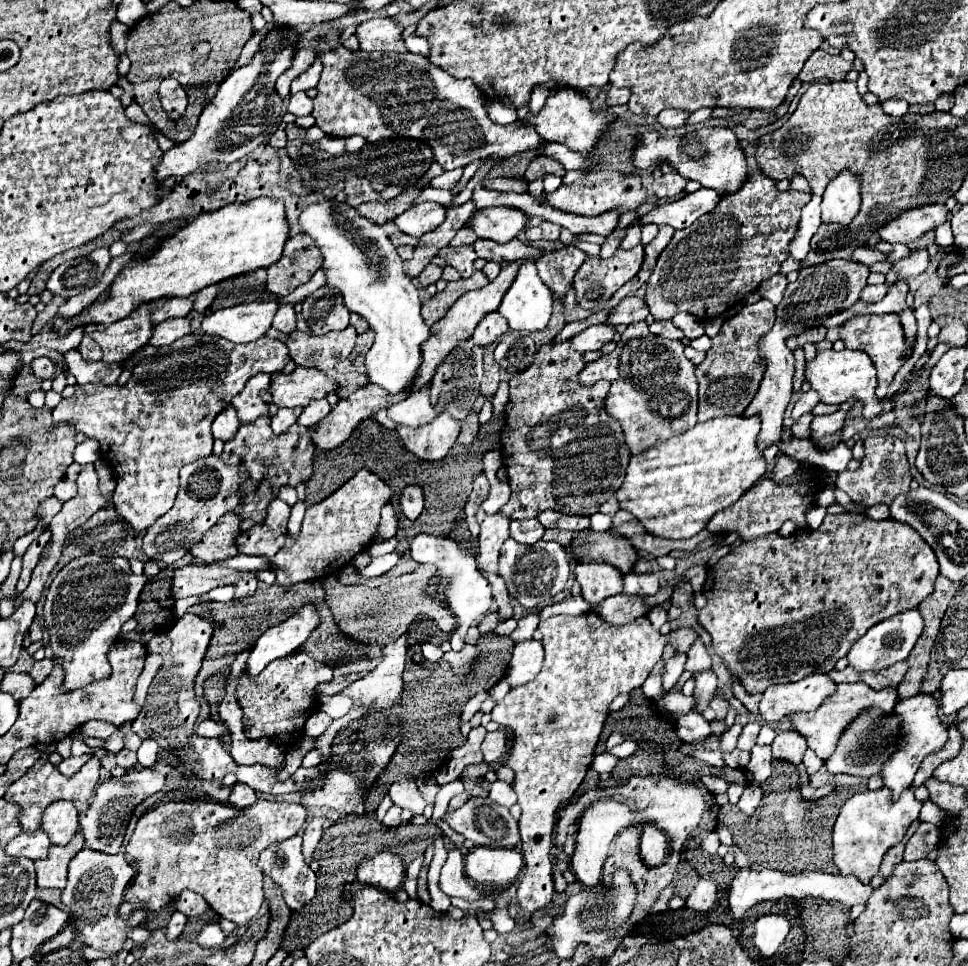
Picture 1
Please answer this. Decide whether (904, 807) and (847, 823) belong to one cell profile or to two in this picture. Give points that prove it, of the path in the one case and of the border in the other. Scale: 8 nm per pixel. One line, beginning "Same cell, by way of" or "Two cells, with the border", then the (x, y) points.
Same cell, by way of (877, 816)

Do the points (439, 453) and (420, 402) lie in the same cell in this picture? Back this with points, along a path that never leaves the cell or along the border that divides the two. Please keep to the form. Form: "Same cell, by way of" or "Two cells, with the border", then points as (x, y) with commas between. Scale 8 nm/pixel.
Two cells, with the border (397, 424), (417, 429), (426, 425), (426, 423), (431, 423), (432, 419), (435, 419), (441, 412)

